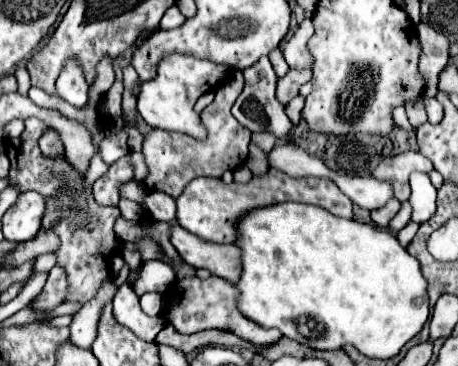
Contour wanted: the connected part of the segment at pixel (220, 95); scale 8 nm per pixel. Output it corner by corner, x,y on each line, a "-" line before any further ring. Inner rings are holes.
241,70
233,72
233,76
227,80
227,84
223,84
217,90
215,100
201,112
203,124
207,128
205,140
193,140
191,136
177,134
177,132
165,132
165,130
151,130
149,134
145,134
143,156
149,166
149,190
161,190
161,192
169,194
171,198
179,198
183,188
193,178
199,178
199,176
221,178
221,174
225,170
235,170
237,166
241,166
243,164
243,146
245,146
245,162
247,162
249,130
245,128
245,132
243,132
243,126
231,116
231,106
235,104
243,86
245,86
243,72

